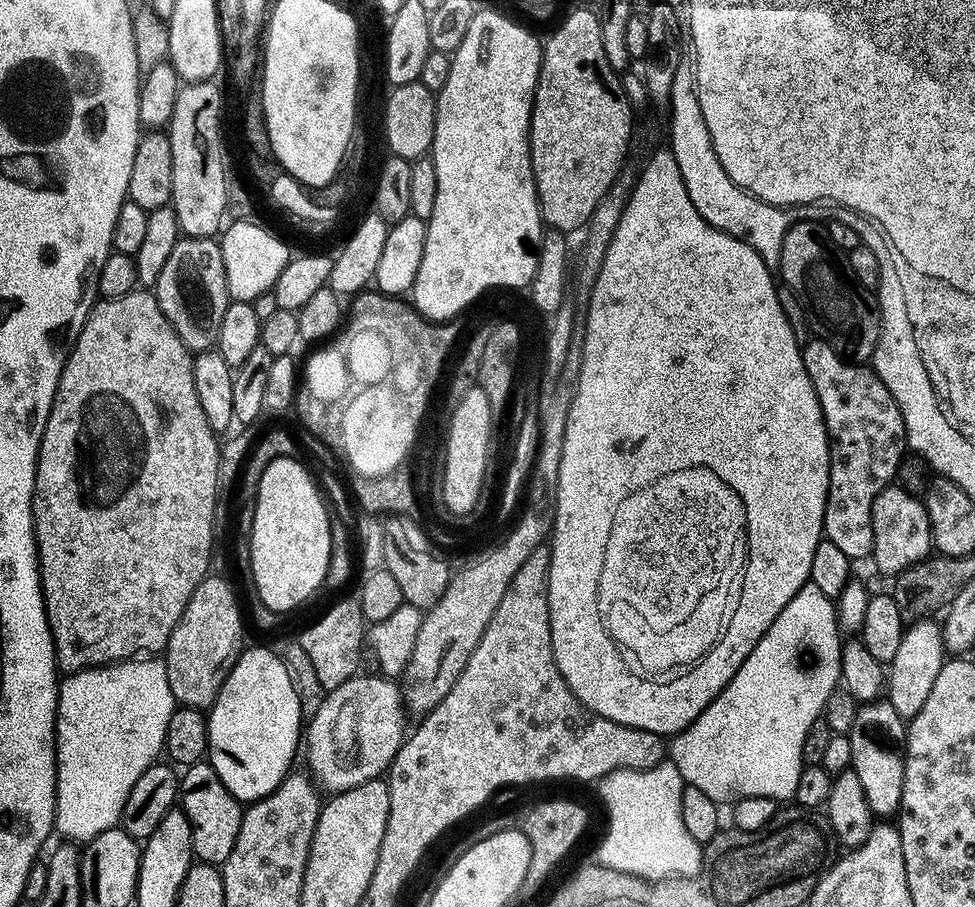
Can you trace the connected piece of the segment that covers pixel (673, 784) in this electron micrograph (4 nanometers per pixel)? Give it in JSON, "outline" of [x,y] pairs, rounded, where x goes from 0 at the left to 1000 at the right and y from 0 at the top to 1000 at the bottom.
{"outline":[[[682,840],[663,849],[636,847],[613,862],[615,878],[624,890],[624,918],[614,935],[612,951],[626,956],[631,961],[641,961],[643,966],[654,966],[658,970],[672,972],[690,968],[705,968],[718,963],[722,953],[720,932],[699,911],[699,871],[703,868],[699,853],[688,840]]]}

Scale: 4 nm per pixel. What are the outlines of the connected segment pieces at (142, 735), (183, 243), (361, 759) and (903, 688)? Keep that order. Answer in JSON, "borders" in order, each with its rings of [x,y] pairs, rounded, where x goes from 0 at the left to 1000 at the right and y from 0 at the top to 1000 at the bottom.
{"borders":[[[[136,725],[124,728],[121,732],[109,732],[101,736],[87,736],[85,741],[67,744],[62,751],[62,768],[57,779],[57,906],[58,918],[66,921],[70,928],[89,928],[96,925],[105,915],[113,915],[124,907],[129,880],[133,871],[137,871],[137,862],[146,858],[146,853],[154,843],[161,841],[162,835],[168,829],[170,800],[174,800],[176,786],[183,777],[174,761],[174,748],[170,748],[170,734],[164,725]]],[[[212,260],[185,262],[166,294],[158,325],[166,346],[170,346],[194,388],[221,385],[228,346],[232,346],[232,337],[236,334],[225,268]]],[[[393,743],[373,744],[360,745],[351,756],[339,760],[330,778],[326,778],[326,787],[314,798],[315,850],[336,875],[391,859],[416,815],[416,777],[411,755]]],[[[949,681],[928,691],[921,719],[909,741],[909,770],[929,796],[935,794],[942,783],[946,783],[950,768],[958,756],[958,748],[962,748],[962,739],[966,739],[970,727],[968,698],[965,689],[958,685],[959,682]]]]}

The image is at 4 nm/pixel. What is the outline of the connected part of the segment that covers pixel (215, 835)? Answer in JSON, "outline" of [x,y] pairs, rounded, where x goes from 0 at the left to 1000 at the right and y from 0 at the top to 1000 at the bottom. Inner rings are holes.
{"outline":[[[206,840],[196,843],[188,852],[183,869],[187,874],[187,892],[195,906],[198,916],[198,942],[202,949],[210,953],[228,955],[232,946],[236,946],[236,937],[240,937],[240,928],[244,924],[244,915],[248,911],[250,891],[236,871],[224,858],[216,842]],[[189,882],[189,885],[188,885]]]}

